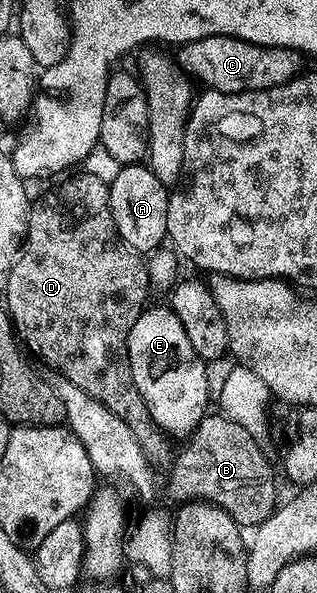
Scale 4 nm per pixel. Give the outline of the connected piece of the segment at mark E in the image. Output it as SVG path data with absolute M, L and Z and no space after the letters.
M149 306L134 321L134 329L128 331L128 360L134 385L138 385L138 393L161 431L172 437L191 436L209 410L210 384L205 360L194 353L194 345L190 345L190 337L186 337L186 329L171 306Z

